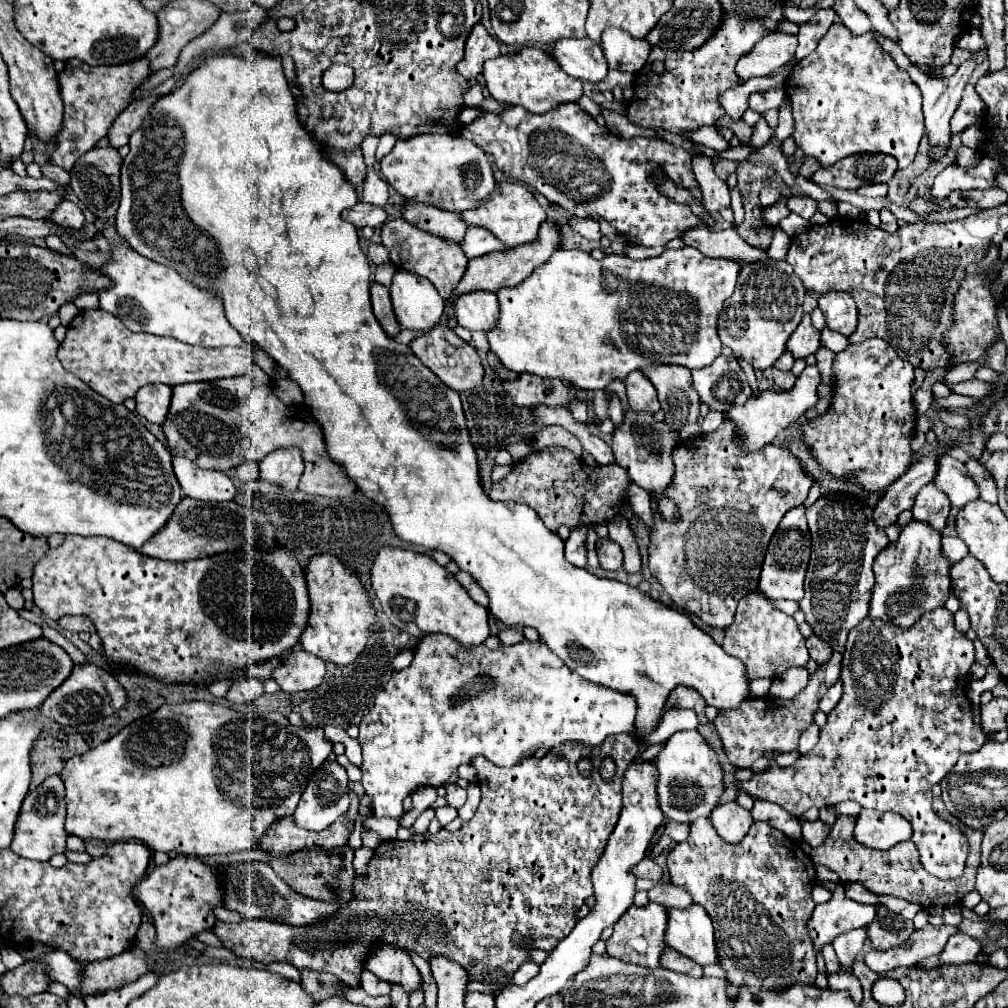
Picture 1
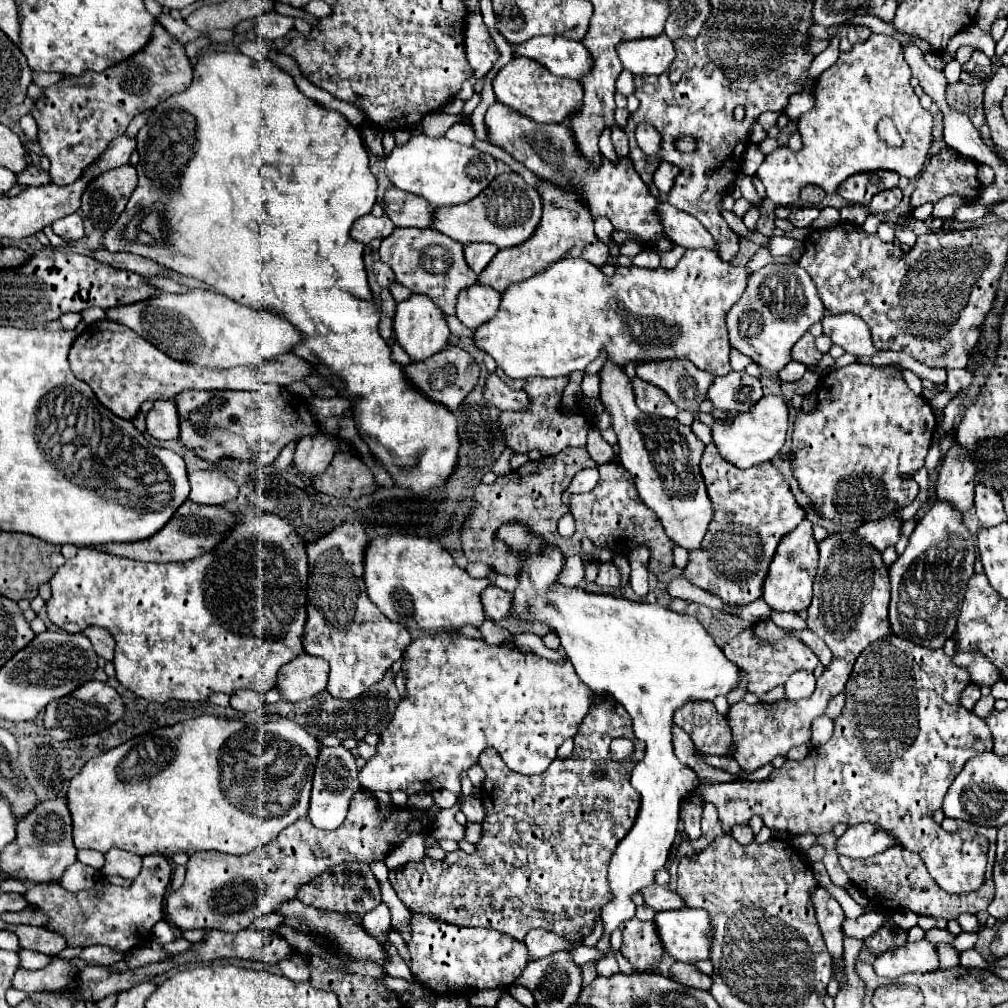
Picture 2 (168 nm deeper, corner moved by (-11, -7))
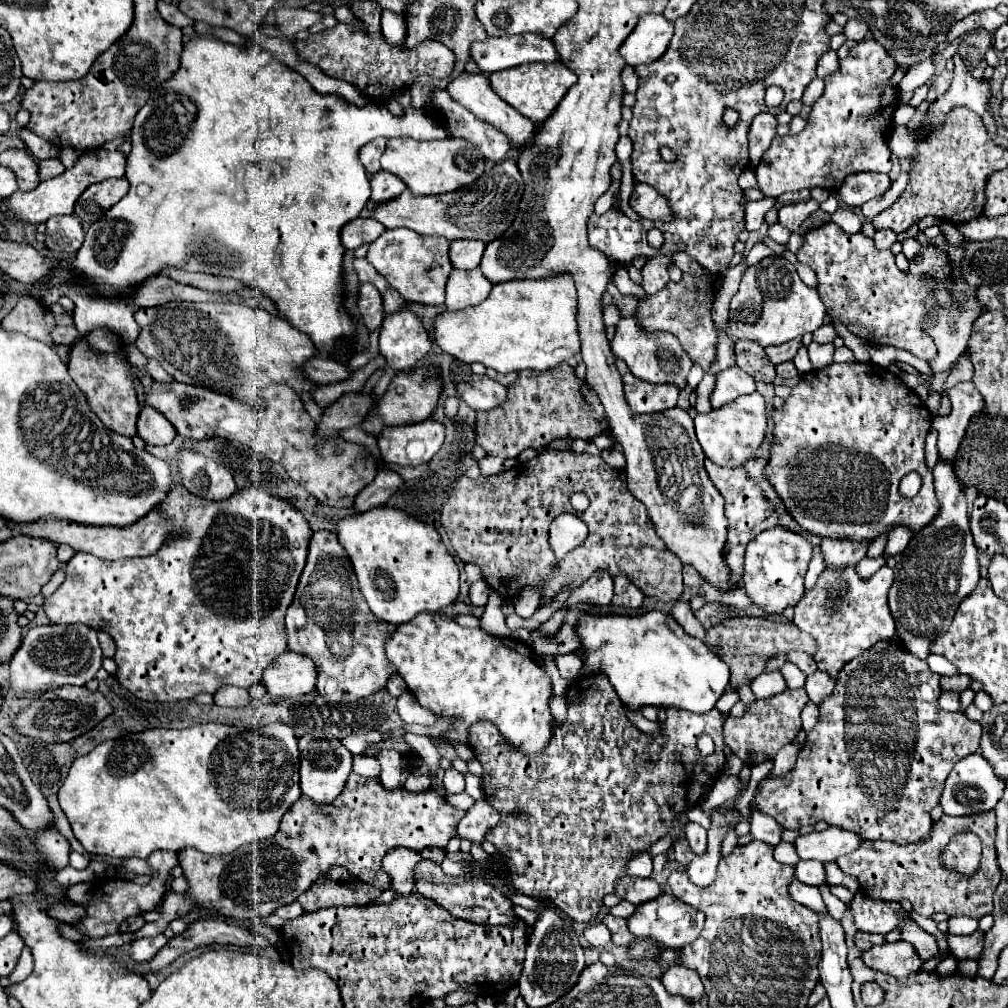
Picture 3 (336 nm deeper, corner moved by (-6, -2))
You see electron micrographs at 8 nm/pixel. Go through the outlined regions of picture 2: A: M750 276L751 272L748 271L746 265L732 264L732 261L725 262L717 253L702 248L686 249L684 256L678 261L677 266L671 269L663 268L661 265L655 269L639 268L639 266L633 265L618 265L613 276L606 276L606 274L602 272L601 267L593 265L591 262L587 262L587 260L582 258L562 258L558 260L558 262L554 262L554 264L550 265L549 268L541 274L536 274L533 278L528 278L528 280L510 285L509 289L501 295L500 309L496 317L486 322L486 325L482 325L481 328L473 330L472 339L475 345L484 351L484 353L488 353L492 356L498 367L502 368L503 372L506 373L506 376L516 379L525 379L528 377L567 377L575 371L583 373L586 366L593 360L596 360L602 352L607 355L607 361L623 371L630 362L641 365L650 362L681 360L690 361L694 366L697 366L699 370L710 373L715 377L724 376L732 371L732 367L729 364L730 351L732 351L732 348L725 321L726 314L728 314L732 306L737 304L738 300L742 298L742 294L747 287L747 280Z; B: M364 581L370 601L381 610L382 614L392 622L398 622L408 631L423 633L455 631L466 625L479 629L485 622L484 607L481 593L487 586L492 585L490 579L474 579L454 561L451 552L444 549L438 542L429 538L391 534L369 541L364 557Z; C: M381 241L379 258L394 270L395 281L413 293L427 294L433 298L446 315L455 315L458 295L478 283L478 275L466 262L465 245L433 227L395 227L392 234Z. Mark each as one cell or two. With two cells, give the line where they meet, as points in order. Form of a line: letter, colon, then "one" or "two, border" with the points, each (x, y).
A: one
B: one
C: one

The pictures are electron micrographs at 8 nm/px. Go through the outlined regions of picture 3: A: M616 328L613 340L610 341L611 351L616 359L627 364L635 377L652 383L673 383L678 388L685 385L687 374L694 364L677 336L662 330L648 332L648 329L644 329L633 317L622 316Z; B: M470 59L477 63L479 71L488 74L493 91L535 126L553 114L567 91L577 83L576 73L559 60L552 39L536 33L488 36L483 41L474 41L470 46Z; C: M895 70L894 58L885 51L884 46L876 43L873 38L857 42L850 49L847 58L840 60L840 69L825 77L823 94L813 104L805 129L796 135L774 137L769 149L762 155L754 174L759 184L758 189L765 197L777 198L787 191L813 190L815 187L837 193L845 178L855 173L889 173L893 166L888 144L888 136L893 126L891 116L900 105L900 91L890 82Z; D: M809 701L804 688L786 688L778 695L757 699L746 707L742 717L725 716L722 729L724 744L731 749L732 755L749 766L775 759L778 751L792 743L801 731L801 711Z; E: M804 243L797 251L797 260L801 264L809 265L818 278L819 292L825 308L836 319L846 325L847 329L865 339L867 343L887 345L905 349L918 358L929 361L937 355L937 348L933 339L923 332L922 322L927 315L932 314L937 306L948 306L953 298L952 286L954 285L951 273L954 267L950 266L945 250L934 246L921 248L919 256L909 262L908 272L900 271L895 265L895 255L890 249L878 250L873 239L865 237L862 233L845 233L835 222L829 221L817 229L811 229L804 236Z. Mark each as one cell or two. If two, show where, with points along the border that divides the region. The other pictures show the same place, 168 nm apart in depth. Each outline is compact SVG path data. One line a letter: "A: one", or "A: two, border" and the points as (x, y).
A: one
B: two, border (560, 60), (523, 63), (488, 74)
C: one
D: one
E: one

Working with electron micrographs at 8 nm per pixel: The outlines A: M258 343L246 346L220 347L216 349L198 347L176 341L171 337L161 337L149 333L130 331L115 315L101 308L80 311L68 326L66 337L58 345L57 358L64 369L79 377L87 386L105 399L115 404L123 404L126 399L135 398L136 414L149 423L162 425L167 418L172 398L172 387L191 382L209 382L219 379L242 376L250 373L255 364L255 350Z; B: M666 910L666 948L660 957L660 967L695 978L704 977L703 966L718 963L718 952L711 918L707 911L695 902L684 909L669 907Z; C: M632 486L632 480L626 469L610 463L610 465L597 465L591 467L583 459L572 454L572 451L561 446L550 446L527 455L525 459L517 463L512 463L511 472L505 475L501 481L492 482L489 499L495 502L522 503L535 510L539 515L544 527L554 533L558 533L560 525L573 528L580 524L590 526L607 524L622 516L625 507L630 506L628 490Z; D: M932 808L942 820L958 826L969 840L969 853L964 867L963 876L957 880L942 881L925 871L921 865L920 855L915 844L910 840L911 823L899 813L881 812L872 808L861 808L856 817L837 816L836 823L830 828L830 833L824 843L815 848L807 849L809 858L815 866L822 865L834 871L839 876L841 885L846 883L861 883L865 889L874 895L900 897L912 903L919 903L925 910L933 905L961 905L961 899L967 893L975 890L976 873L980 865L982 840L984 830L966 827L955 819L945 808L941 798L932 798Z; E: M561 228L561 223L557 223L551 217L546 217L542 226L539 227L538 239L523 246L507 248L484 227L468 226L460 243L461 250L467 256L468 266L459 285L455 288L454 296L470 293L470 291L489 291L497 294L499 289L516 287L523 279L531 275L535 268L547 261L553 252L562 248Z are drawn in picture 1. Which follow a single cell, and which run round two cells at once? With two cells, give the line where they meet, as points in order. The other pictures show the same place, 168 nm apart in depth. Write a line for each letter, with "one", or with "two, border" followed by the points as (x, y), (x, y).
A: two, border (171, 388), (161, 382), (149, 383), (145, 384), (134, 395), (135, 397)
B: two, border (666, 947), (669, 946), (702, 966)
C: one
D: two, border (856, 817), (853, 826), (853, 837), (864, 846), (885, 849), (902, 840), (909, 840)
E: two, border (507, 250), (493, 250), (468, 260)

